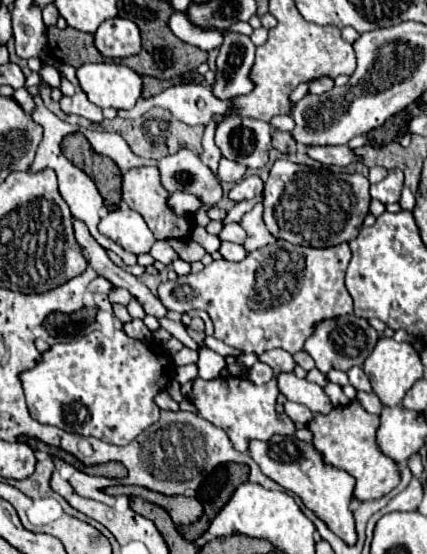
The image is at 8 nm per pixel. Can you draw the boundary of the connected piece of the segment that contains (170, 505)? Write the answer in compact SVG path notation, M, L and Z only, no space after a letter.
M111 486L105 490L107 494L111 496L119 496L119 494L125 494L125 496L139 496L147 502L153 502L161 508L165 508L171 516L171 520L177 524L177 526L185 526L185 524L191 524L195 522L201 514L203 514L203 506L199 504L197 498L187 498L187 496L175 496L175 498L167 498L163 494L157 494L153 490L147 490L147 488L141 488L141 486Z

